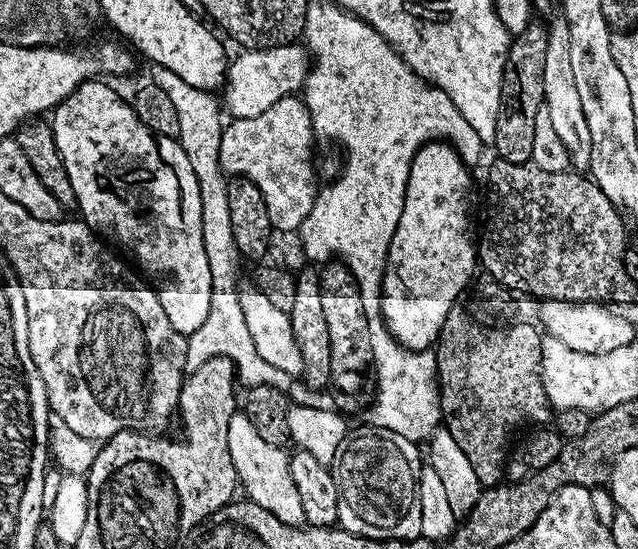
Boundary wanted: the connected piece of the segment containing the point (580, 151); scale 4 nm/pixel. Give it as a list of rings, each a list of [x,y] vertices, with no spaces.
[[[561,16],[550,19],[547,26],[547,47],[545,48],[545,96],[543,105],[553,120],[553,128],[571,157],[571,166],[583,172],[591,165],[591,141],[589,124],[585,124],[585,112],[581,112],[581,96],[573,77],[573,63],[569,53],[569,24]]]

